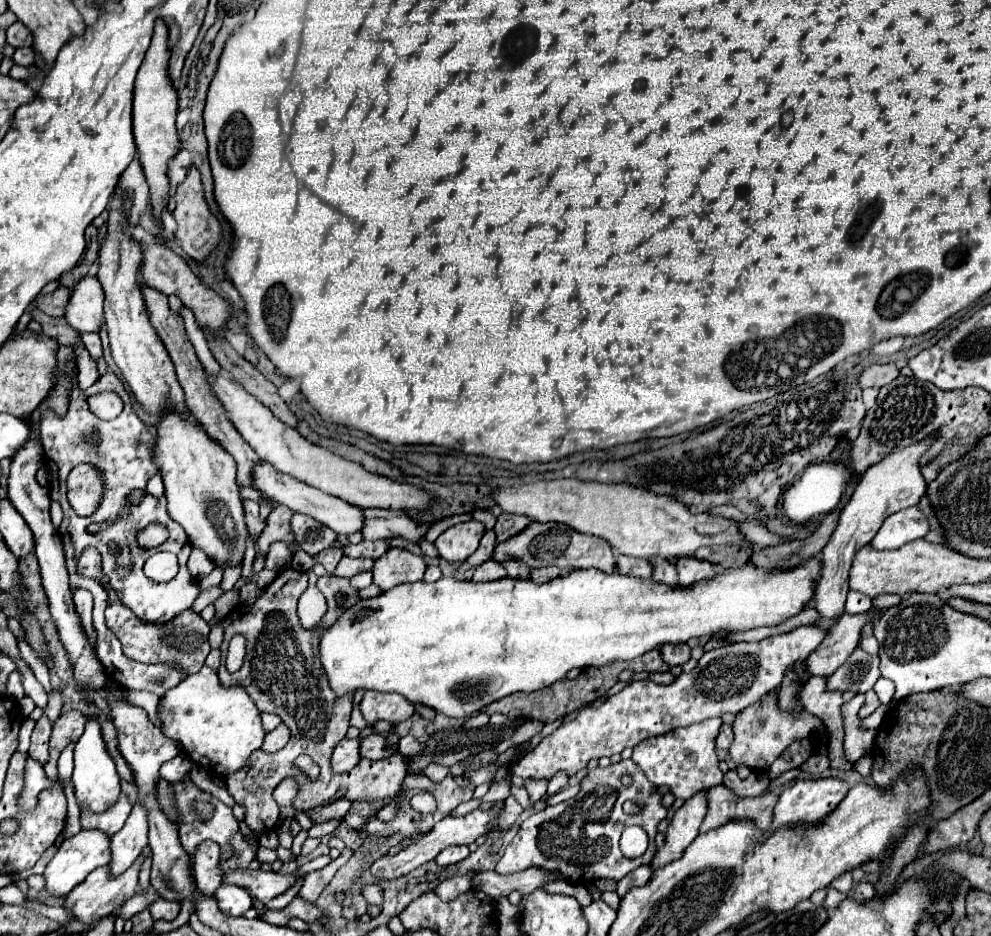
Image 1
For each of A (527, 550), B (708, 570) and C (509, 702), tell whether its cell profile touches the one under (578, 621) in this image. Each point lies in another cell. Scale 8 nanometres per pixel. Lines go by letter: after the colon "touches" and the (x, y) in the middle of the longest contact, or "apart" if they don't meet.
A: touches (592, 567)
B: touches (701, 581)
C: touches (524, 691)

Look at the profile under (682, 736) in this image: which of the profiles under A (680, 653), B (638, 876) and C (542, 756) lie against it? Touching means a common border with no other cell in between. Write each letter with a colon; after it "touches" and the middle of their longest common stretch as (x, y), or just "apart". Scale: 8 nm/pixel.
A: apart
B: apart
C: touches (676, 728)

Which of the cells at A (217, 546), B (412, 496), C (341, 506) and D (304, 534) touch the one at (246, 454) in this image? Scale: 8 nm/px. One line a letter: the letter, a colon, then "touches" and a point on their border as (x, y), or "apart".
A: touches (220, 447)
B: touches (230, 420)
C: touches (254, 472)
D: apart

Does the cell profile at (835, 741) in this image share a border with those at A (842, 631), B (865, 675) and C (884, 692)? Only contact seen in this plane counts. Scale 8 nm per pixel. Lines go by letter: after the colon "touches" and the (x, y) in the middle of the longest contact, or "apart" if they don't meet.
A: touches (819, 676)
B: touches (832, 690)
C: apart

